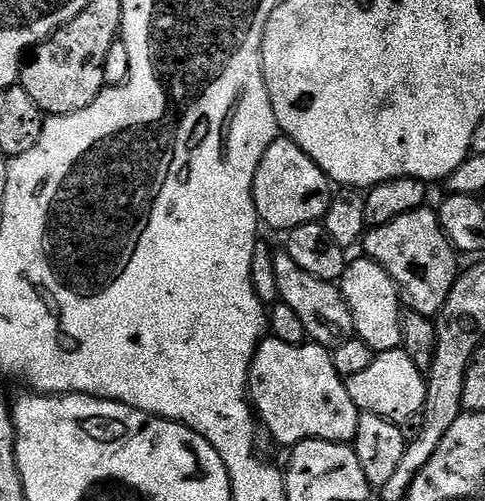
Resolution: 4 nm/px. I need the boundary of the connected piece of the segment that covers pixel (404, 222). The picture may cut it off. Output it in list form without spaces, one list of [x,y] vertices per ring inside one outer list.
[[[424,206],[409,214],[401,214],[401,218],[393,218],[380,228],[368,227],[362,241],[361,249],[364,257],[376,260],[393,278],[393,282],[401,290],[401,300],[410,311],[438,317],[445,306],[445,298],[449,298],[449,290],[453,290],[455,279],[461,271],[460,253],[445,238],[439,222],[439,213],[434,207]]]

